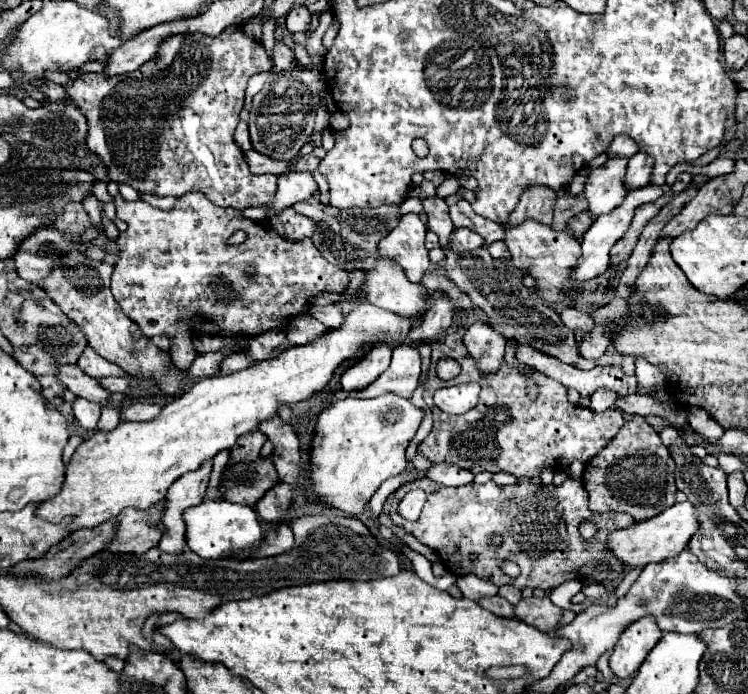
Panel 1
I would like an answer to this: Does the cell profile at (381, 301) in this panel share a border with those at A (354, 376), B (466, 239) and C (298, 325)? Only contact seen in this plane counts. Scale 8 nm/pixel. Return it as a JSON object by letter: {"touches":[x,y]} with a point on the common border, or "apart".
{"A":"apart","B":"apart","C":"apart"}

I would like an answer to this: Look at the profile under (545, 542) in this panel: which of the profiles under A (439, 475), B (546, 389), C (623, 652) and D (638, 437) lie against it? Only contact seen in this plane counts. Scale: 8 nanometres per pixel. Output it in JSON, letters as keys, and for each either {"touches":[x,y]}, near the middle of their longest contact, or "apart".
{"A":{"touches":[447,485]},"B":{"touches":[528,476]},"C":"apart","D":{"touches":[604,511]}}

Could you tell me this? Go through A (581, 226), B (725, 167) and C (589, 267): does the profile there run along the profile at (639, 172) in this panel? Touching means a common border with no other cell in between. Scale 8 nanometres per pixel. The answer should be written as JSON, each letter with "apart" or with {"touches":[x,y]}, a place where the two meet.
{"A":"apart","B":"apart","C":{"touches":[640,187]}}

